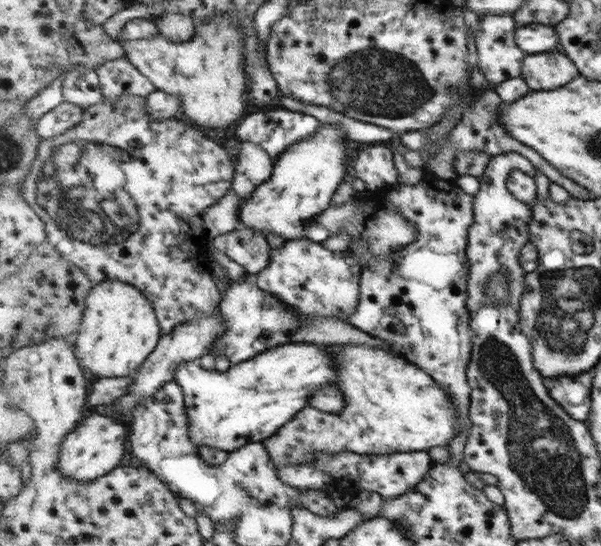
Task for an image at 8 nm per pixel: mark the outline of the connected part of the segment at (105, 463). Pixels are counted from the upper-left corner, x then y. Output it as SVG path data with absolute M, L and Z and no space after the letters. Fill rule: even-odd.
M97 413L89 415L63 442L59 467L65 475L75 481L88 482L106 478L108 474L112 474L114 468L120 467L120 462L124 460L126 440L128 440L128 428L121 420Z

